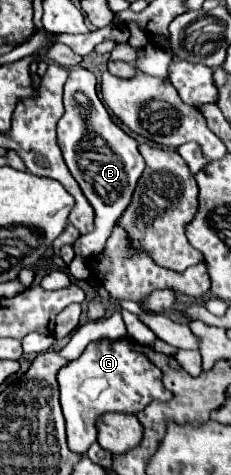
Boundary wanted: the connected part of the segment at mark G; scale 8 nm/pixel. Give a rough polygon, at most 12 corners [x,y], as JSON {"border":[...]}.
{"border":[[102,337],[58,371],[68,447],[106,413],[170,401],[130,337]]}

